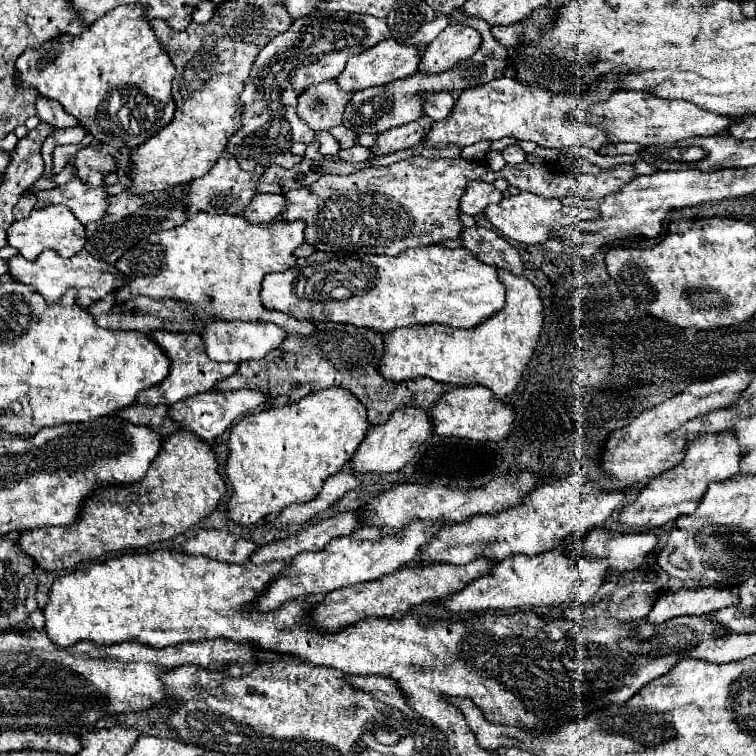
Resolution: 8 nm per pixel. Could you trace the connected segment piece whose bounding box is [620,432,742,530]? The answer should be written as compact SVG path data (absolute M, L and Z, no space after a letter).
M732 432L698 436L696 440L688 442L686 456L680 464L666 470L658 478L652 478L650 484L640 490L636 502L622 508L620 524L626 524L632 530L660 528L682 514L692 514L710 482L722 482L738 472L740 454L742 454L742 448L736 446L736 438L732 436Z

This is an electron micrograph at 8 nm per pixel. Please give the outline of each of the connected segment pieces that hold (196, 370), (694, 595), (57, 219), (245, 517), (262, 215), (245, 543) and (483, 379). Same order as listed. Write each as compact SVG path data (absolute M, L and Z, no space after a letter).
M156 330L150 334L154 342L162 346L162 350L170 358L170 374L158 384L152 386L150 390L144 390L138 394L138 404L174 404L182 398L194 396L196 392L206 392L212 390L222 378L228 378L230 374L236 374L238 364L236 362L214 362L206 358L206 346L202 342L202 336L198 332L164 332Z
M716 586L680 588L658 596L646 620L652 624L662 624L674 616L704 616L718 608L735 606L738 602L738 594L730 589Z
M46 206L42 210L32 210L32 214L26 220L14 222L8 230L8 244L14 246L24 258L36 260L42 250L56 250L62 258L70 258L78 254L78 250L84 248L86 236L84 236L84 224L66 210L66 206Z
M328 388L322 392L308 394L306 398L282 406L282 408L268 408L256 414L244 416L230 432L228 448L230 458L226 464L226 474L232 484L232 498L228 502L230 518L242 526L250 526L256 520L270 516L272 512L280 512L290 504L304 504L318 494L322 482L340 472L350 458L354 456L358 444L362 444L370 422L366 418L366 408L350 390L342 388Z
M258 194L244 210L244 216L252 222L272 222L284 208L286 208L284 194Z
M200 530L182 544L184 554L202 554L218 562L246 564L250 554L258 548L256 542L232 536L220 530Z
M498 270L500 280L506 286L506 306L498 314L490 316L474 328L452 326L410 326L398 328L386 334L386 352L380 362L384 378L402 382L418 376L430 376L436 382L454 382L466 386L486 386L496 398L510 394L526 366L530 364L544 326L544 308L538 288L524 276L514 276L506 270Z

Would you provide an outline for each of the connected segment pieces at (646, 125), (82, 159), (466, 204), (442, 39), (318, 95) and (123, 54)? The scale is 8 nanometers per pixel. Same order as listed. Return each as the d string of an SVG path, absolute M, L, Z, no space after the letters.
M618 90L606 102L600 102L592 108L576 110L572 118L578 122L590 122L600 126L608 134L608 140L614 144L638 142L644 146L654 146L654 144L670 146L684 138L720 134L720 132L726 132L734 122L734 118L726 118L722 114L720 116L710 114L708 110L694 106L692 102L658 98L656 94L650 94L646 90Z
M90 144L76 154L74 166L78 168L78 178L92 184L102 186L106 174L118 170L118 160L102 150L102 144Z
M470 182L470 186L466 188L466 194L460 200L460 212L470 214L470 216L480 216L484 214L486 206L492 202L498 202L502 198L502 194L486 182Z
M452 22L438 34L434 42L426 46L420 62L420 72L438 74L452 68L456 62L470 58L478 50L480 40L482 36L476 28Z
M336 80L320 82L318 86L310 86L298 96L298 116L310 126L312 130L320 128L334 128L342 124L342 114L354 94L346 94L346 90L338 90Z
M118 6L112 12L98 18L86 32L74 38L50 38L38 50L26 48L16 62L16 80L22 86L34 86L42 96L58 100L66 112L78 118L82 126L102 144L110 144L116 150L136 148L142 142L158 134L172 122L176 104L172 98L172 80L176 68L166 54L162 42L158 42L150 20L144 14L144 6Z

